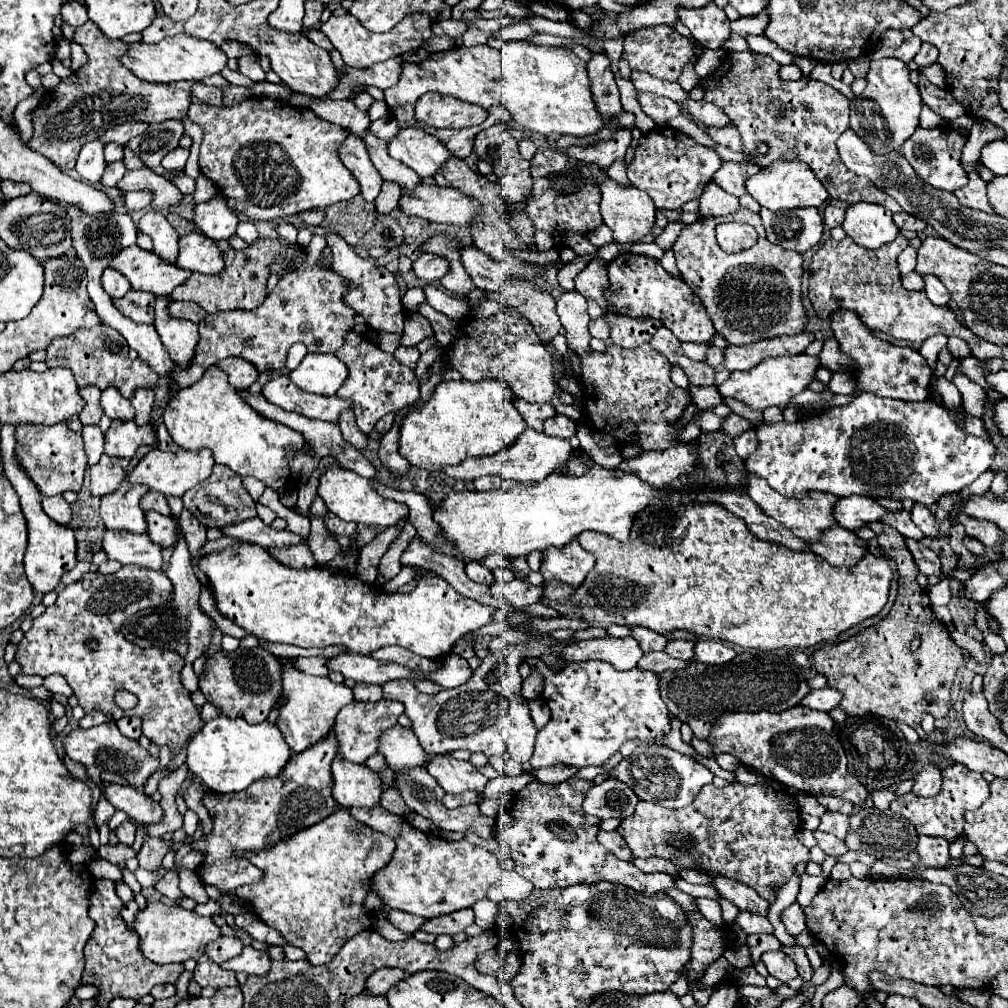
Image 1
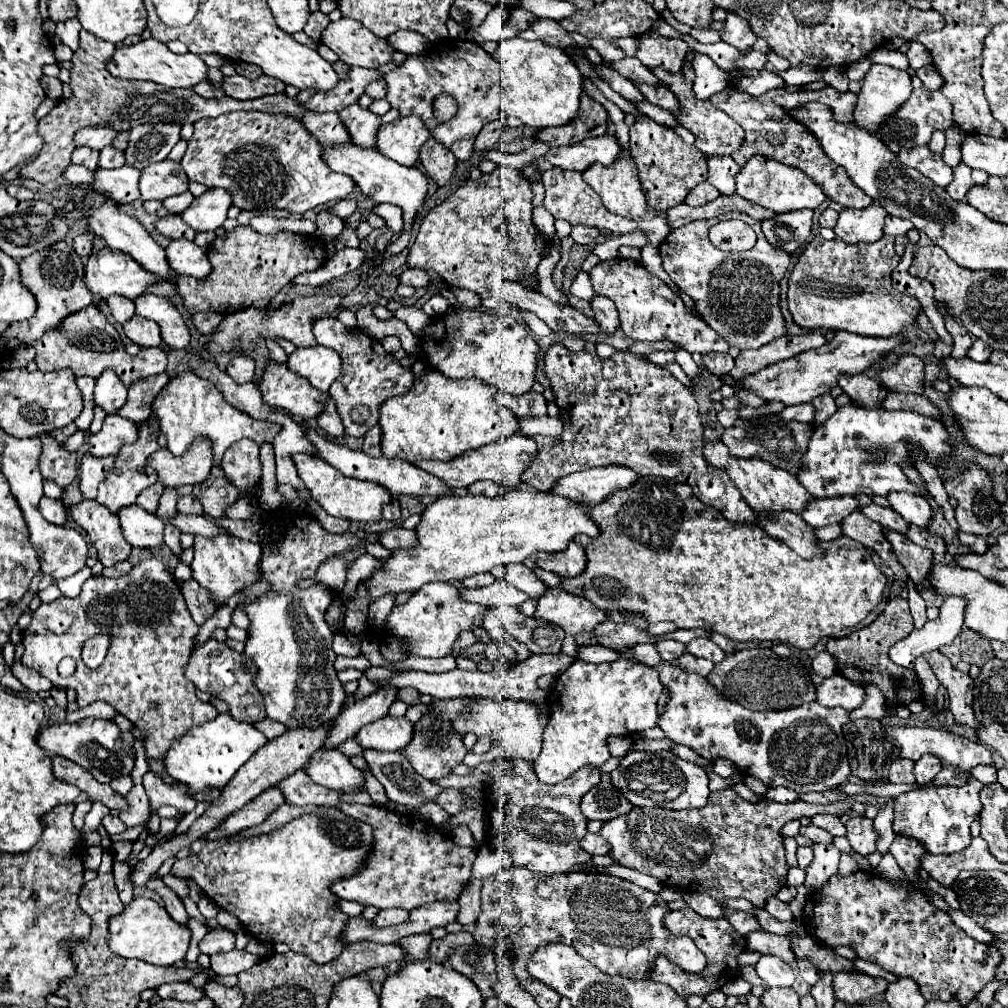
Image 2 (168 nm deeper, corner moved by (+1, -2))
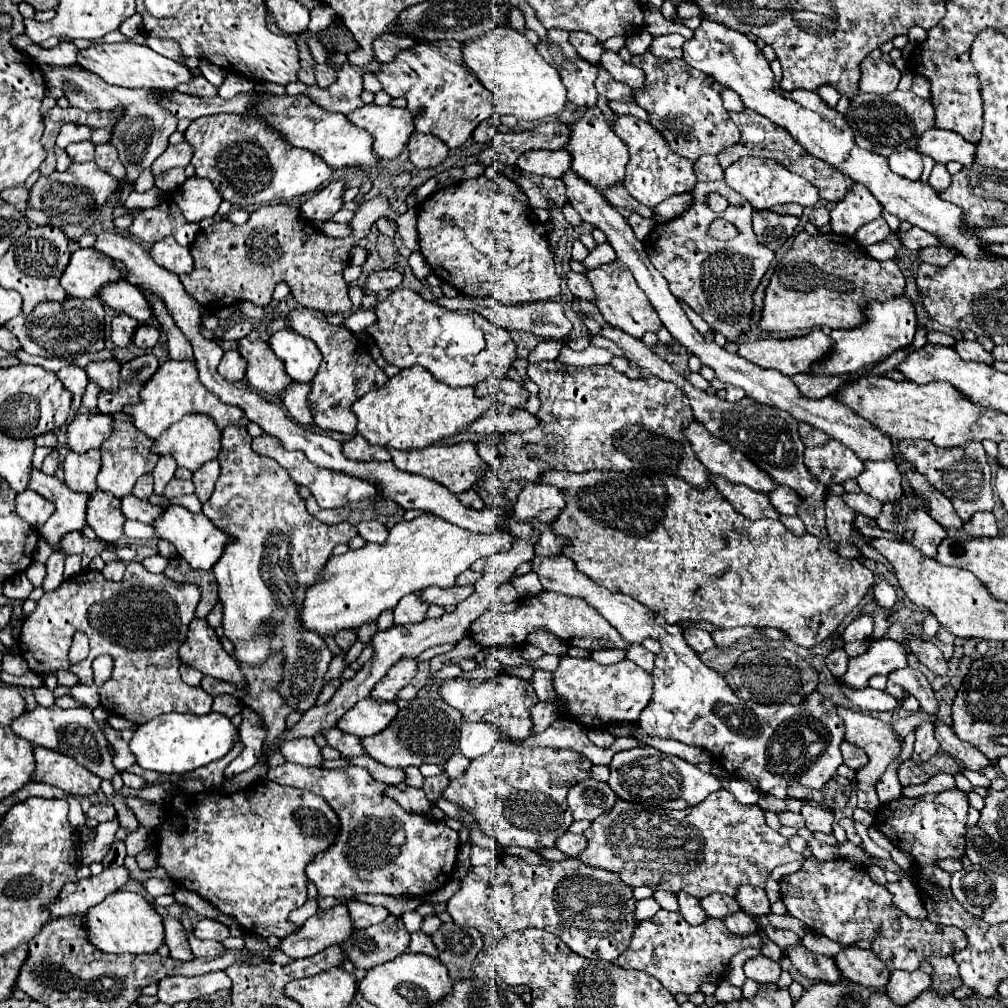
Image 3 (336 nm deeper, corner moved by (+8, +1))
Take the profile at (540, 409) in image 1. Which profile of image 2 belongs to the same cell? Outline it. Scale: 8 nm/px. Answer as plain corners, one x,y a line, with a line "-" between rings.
526,392
516,400
516,410
514,414
518,418
524,416
544,416
546,414
546,400
540,392

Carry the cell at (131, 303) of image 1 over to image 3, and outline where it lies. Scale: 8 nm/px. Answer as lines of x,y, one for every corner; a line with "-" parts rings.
139,325
133,333
133,343
141,349
151,349
159,341
159,331
153,325

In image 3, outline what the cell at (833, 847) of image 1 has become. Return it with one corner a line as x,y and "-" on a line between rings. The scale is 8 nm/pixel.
787,811
787,813
781,813
779,819
781,819
781,823
787,825
787,827
795,827
795,829
803,829
803,827
805,827
805,819
801,817
801,813
791,813
791,811

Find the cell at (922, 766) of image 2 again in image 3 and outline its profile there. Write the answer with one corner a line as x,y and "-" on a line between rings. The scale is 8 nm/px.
923,723
917,727
917,741
915,741
915,751
911,755
913,763
921,765
925,761
929,761
939,749
939,743
933,735
933,723

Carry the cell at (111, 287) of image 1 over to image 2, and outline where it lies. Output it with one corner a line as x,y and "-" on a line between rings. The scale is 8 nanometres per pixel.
110,296
106,302
108,302
110,312
118,324
124,324
134,316
134,302
132,300
128,300
124,296

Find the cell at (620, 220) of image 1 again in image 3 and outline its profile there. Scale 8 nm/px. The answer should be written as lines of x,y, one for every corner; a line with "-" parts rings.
589,107
587,113
583,115
583,119
579,119
571,125
571,141
569,141
569,147
565,147
565,149
569,149
573,153
571,169
581,179
591,183
595,189
607,191
607,189
623,183
625,165
629,161
627,145
613,133
611,125
605,121
599,107

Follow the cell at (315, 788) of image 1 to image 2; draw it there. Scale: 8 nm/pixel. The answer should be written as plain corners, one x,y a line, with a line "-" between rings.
378,688
374,694
346,706
334,720
334,728
330,730
324,746
336,748
340,742
354,738
362,726
386,716
388,708
396,700
396,692
396,688

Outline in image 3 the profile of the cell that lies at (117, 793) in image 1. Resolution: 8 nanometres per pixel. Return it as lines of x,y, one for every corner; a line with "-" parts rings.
35,747
35,761
37,769
33,781
37,783
55,785
79,797
91,797
99,791
101,779
89,773
85,767
77,765
77,761
73,761
69,755
55,753
45,747

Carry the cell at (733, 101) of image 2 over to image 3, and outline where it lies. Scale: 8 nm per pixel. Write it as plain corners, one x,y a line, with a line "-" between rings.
743,109
743,111
729,111
729,117
733,119
733,123
739,127
741,131
741,139
737,145
729,147
727,151
721,151
719,163
721,167
729,167
731,163
735,163
739,157
765,157
765,159
773,159
777,163
781,163
785,169
789,169
791,173
797,173
801,177
805,177
807,181
811,181
817,189
819,189
819,197
825,201
841,201
845,199
845,195
849,193
849,189
853,187
853,181
849,177
845,177
843,173
839,173
833,165
811,157
809,153
805,153
805,149
793,141
793,137
789,133
785,133
785,129
781,129
779,125
771,123
767,117
761,117
757,111
753,109

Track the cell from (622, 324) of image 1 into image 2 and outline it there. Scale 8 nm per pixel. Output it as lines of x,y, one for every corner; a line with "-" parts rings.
594,296
590,300
590,306
594,310
594,320
598,322
598,326
606,332
606,334
612,334
620,322
618,322
618,312
616,312
616,306
610,298
604,298
604,296

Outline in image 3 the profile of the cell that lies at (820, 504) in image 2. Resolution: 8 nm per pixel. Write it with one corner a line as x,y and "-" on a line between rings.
783,485
781,489
777,489
777,493
769,493
769,499
773,507
777,507
783,515
789,515
789,517
799,515
799,503
803,501
803,497
797,491

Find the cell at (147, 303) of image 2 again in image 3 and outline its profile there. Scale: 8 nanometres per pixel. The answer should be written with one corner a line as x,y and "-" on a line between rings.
117,281
113,285
107,285
101,291
99,299
111,309
137,319
139,325
145,325
149,319
155,317
151,303
141,293
141,289
137,289
135,285
129,285
127,281

